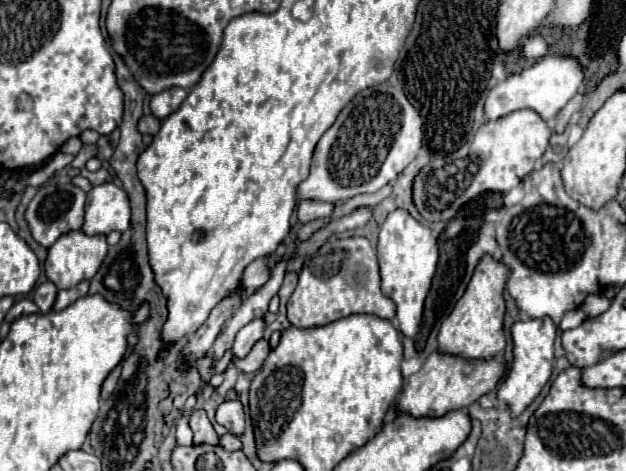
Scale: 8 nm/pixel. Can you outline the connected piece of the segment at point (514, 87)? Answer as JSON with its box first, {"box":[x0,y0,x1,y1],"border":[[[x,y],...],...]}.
{"box":[485,56,583,123],"border":[[[545,56],[541,62],[525,68],[519,74],[507,76],[501,84],[491,88],[487,100],[485,100],[485,123],[495,122],[501,116],[507,116],[515,110],[531,108],[535,110],[543,120],[553,118],[571,98],[577,94],[579,86],[583,82],[583,70],[573,58],[561,58],[561,56]]]}

